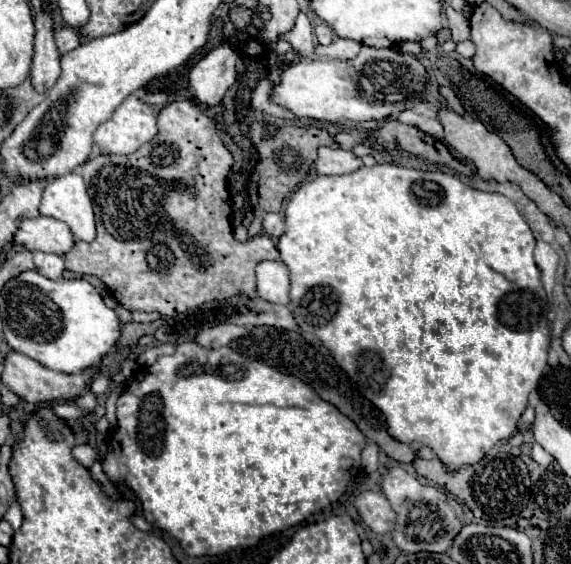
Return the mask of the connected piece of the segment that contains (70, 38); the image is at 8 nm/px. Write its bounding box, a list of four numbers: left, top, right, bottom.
[56,27,78,55]

